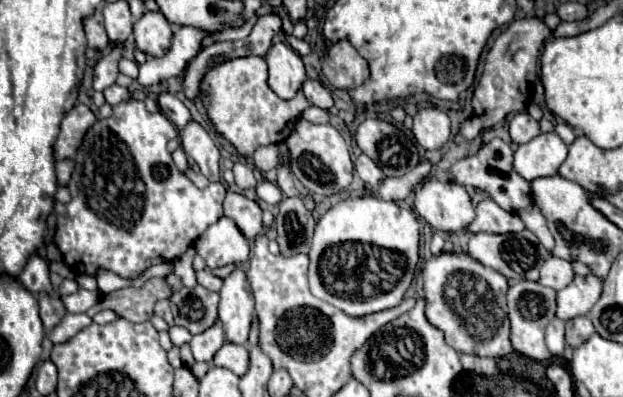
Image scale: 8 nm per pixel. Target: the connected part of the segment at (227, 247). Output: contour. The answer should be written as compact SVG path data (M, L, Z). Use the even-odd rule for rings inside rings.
M222 216L208 226L208 230L196 240L194 248L212 270L226 264L242 264L248 260L250 252L248 238L240 234L240 228L228 216Z

